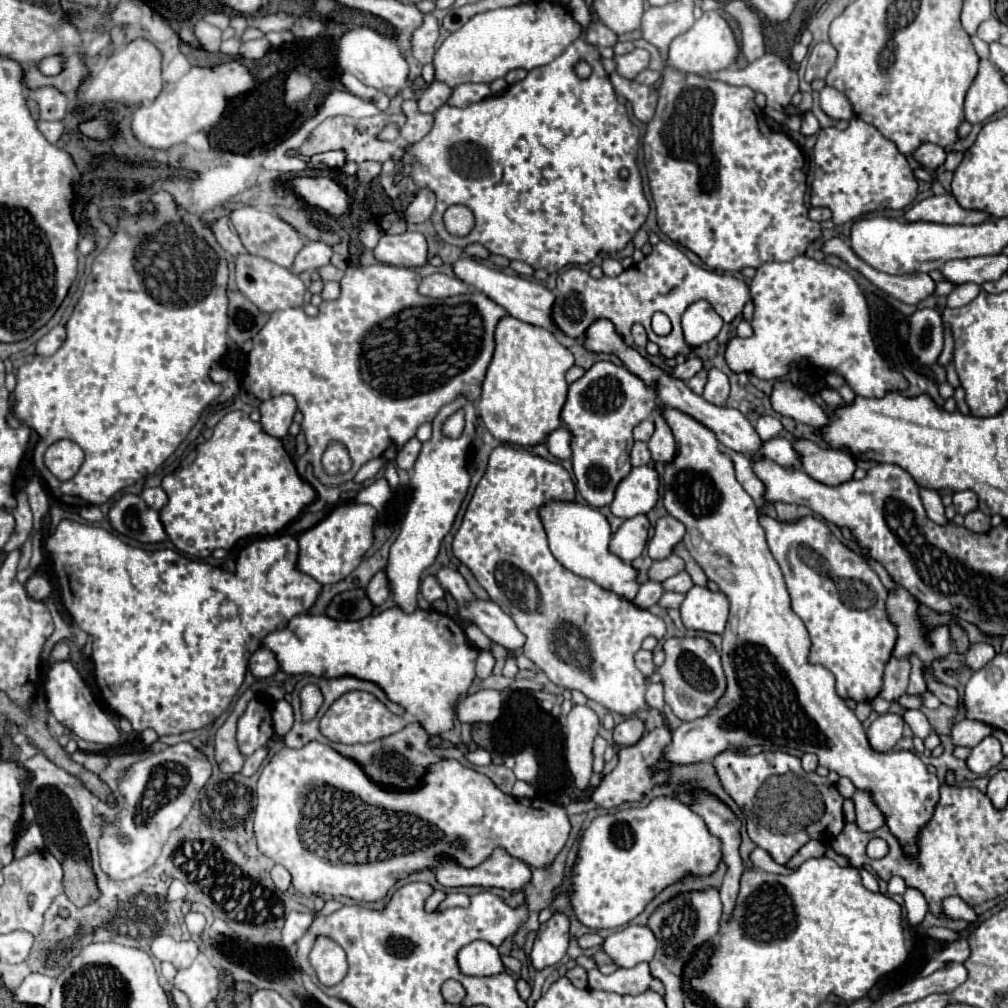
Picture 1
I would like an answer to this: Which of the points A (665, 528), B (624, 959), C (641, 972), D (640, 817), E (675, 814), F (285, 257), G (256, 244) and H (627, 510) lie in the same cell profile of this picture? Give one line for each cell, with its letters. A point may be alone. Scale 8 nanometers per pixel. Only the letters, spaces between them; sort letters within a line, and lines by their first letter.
A
B
C
D E
F G
H

